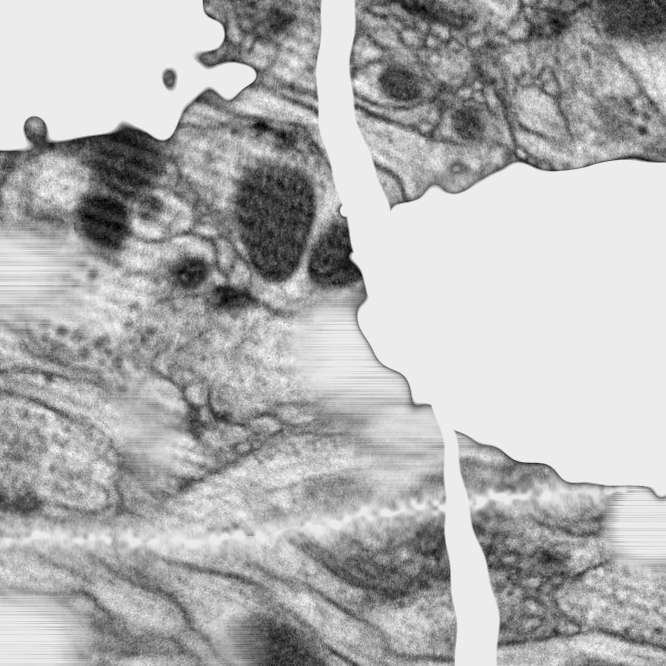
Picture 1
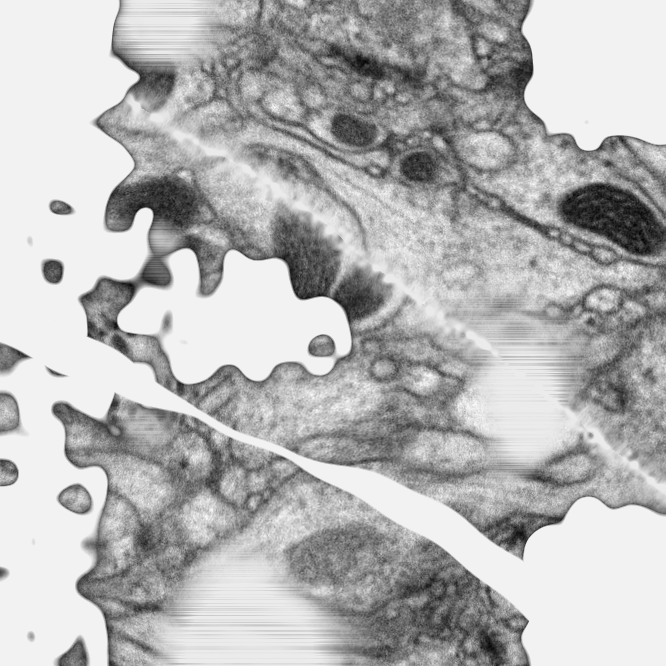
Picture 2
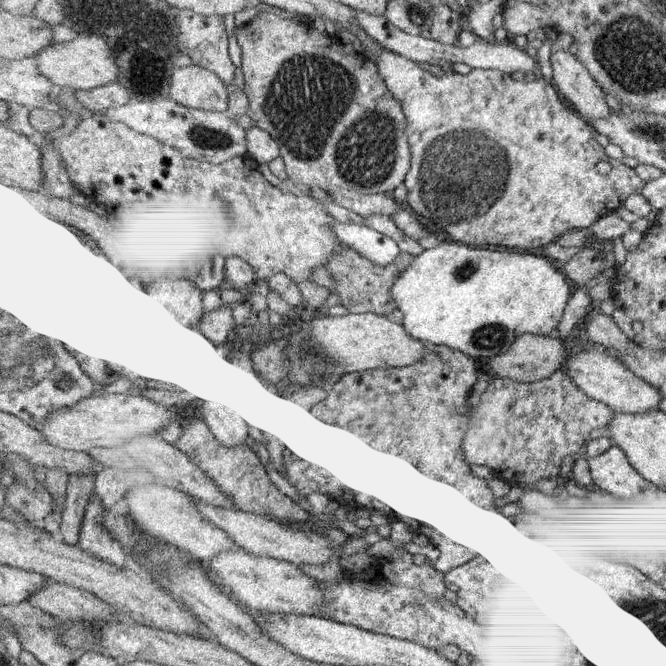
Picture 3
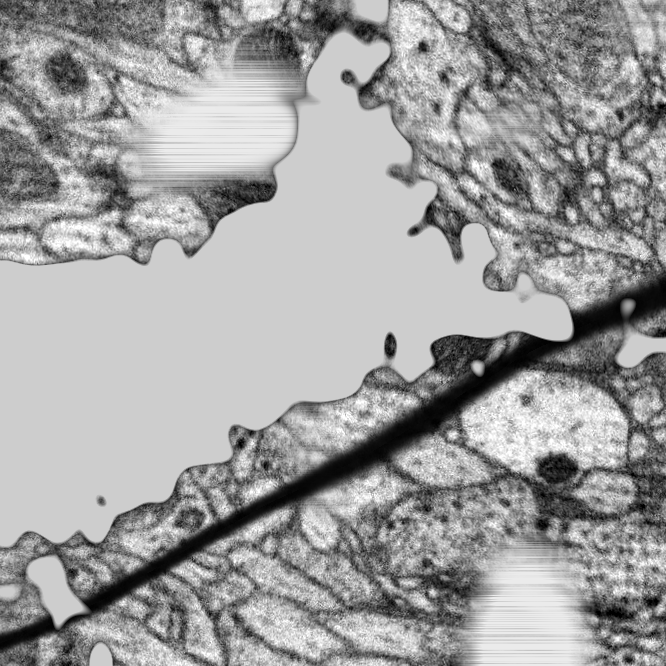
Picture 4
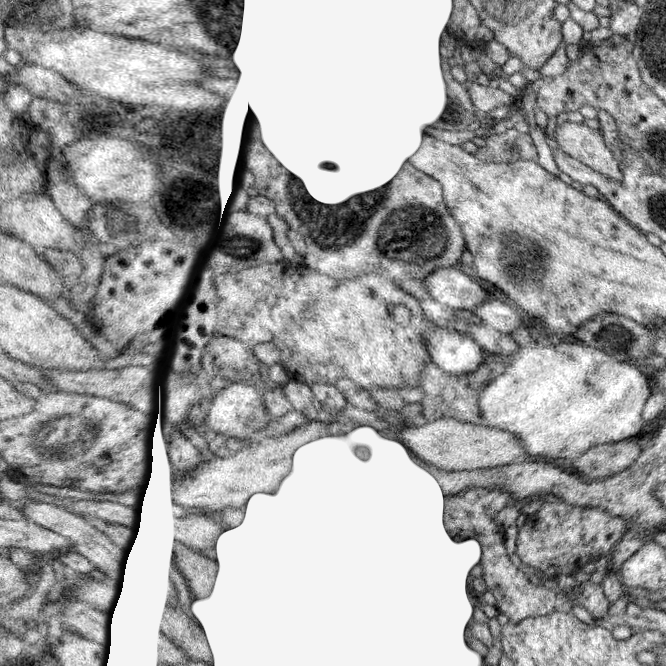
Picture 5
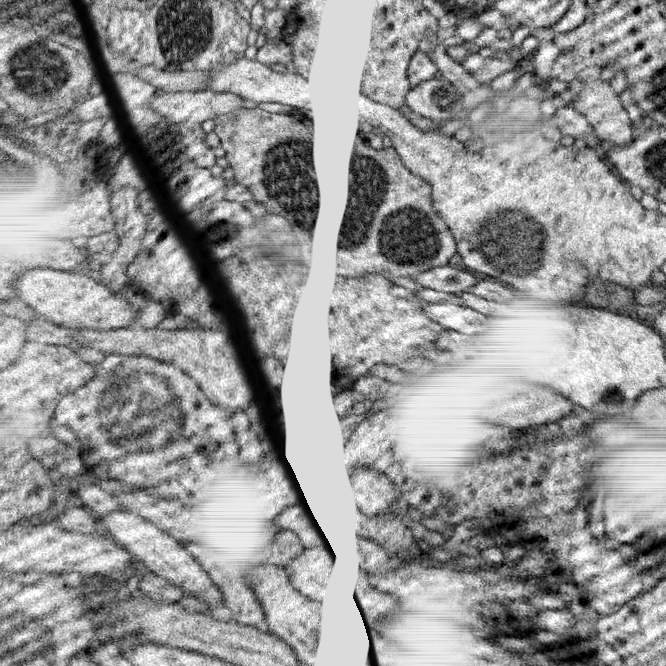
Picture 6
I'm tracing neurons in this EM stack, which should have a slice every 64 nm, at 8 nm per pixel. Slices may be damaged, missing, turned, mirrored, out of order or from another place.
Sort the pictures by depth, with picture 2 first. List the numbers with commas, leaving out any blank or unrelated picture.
2, 1, 5, 6, 4, 3

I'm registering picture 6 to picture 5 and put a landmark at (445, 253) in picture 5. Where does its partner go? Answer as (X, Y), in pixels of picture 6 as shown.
(440, 255)

